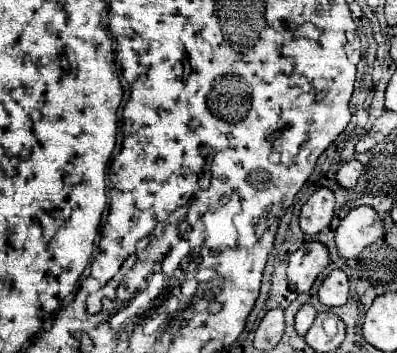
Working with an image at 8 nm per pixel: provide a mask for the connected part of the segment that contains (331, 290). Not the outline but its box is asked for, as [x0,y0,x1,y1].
[319,270,349,308]

